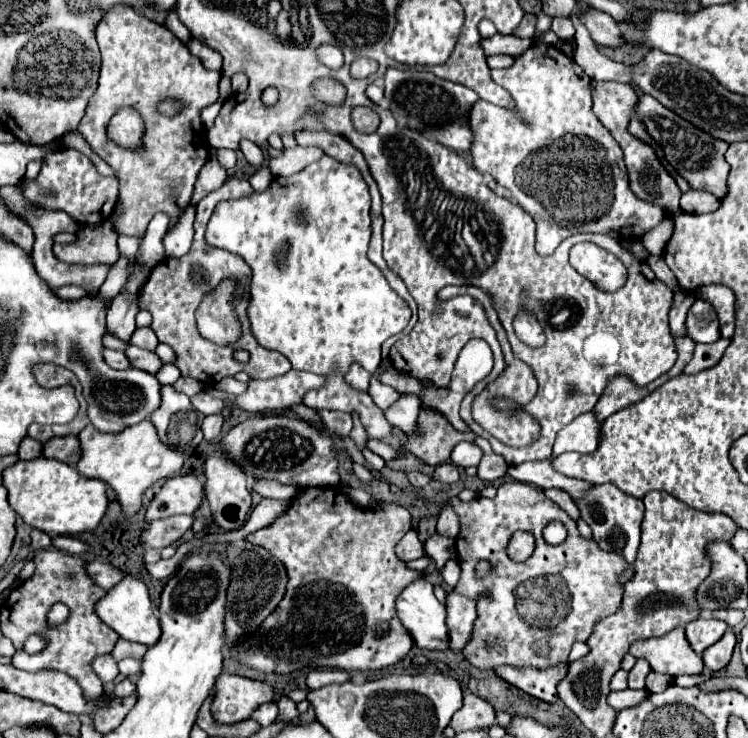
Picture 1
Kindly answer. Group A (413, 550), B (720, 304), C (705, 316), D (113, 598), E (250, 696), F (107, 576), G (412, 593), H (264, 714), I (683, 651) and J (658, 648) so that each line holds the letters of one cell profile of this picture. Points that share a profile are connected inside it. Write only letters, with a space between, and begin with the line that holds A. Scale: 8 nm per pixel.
A
B
C
D
E
F
G
H
I J

